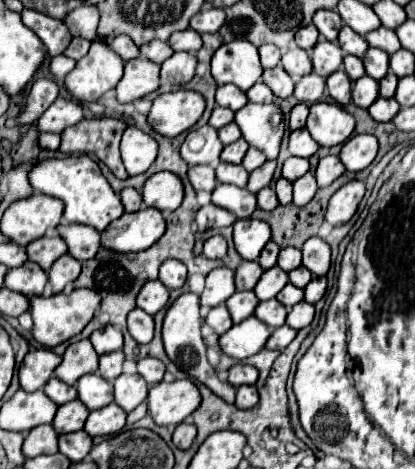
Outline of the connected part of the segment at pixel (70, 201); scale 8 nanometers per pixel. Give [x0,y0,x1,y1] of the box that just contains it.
[30,156,124,232]

